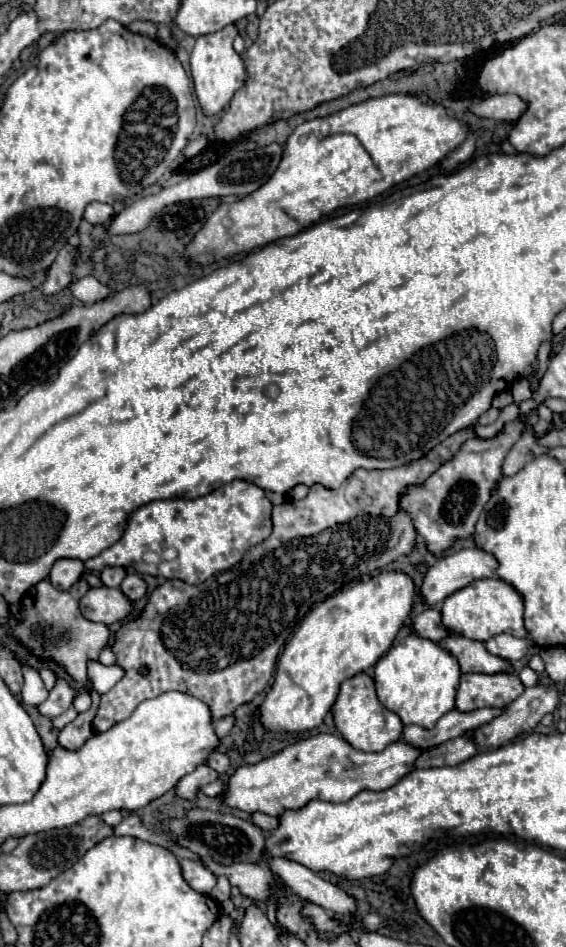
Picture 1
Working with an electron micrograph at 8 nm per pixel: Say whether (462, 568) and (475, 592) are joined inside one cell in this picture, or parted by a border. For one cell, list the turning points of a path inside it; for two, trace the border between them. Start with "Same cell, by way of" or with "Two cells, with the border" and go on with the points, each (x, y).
Two cells, with the border (439, 606), (447, 596), (451, 596), (453, 592), (465, 588), (471, 582), (494, 577)

